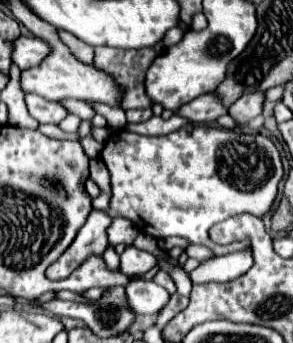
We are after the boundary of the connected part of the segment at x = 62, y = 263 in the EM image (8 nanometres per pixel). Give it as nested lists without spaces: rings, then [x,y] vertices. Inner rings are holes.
[[[92,210],[86,224],[76,234],[74,242],[64,250],[64,254],[56,262],[52,262],[46,268],[46,276],[50,280],[62,280],[70,272],[74,272],[86,258],[102,256],[104,250],[108,248],[106,228],[110,226],[110,222],[112,220],[108,220],[106,212]]]

